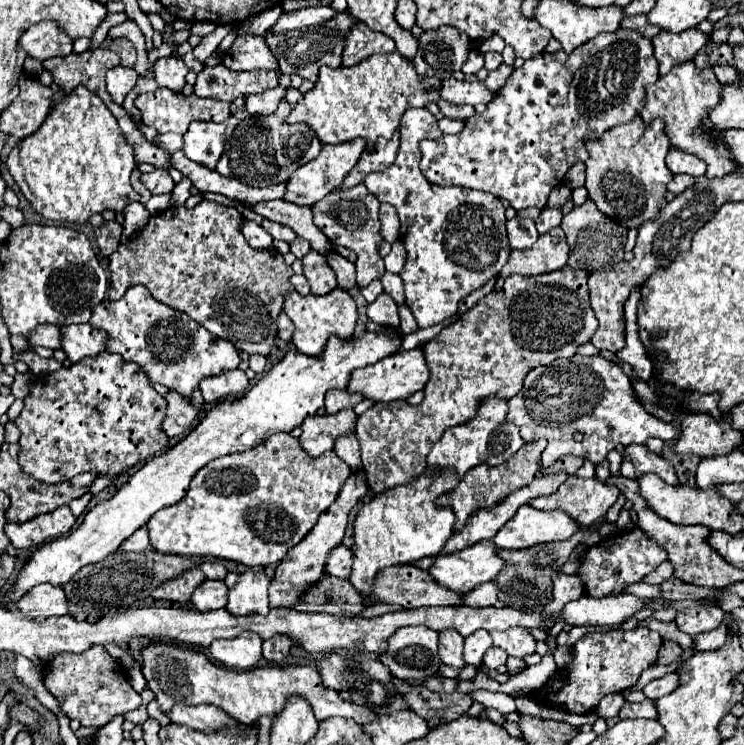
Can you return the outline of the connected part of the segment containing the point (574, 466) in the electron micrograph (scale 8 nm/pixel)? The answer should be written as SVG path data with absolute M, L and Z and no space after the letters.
M564 456L564 458L560 458L556 464L552 464L550 468L540 466L540 472L542 472L542 474L558 474L558 472L574 474L574 472L582 466L582 462L584 462L584 458L578 458L578 456Z

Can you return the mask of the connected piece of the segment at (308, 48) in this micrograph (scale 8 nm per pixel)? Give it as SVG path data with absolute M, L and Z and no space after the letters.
M340 12L328 22L316 24L312 28L304 30L292 30L284 34L266 34L266 44L272 48L272 54L276 56L282 74L298 74L304 80L316 82L318 80L318 70L322 66L330 68L340 68L342 66L342 50L346 44L346 36L350 30L358 24L358 18L354 18L348 12Z

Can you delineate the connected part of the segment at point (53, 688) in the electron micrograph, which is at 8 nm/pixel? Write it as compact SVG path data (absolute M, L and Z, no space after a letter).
M92 646L88 652L76 656L56 656L56 660L44 668L44 684L60 702L64 714L80 720L82 726L102 728L114 716L136 710L142 704L142 698L130 686L124 668L100 646Z

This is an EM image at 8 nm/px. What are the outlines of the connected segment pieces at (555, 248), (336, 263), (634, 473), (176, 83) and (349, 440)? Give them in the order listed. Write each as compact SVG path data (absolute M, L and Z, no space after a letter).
M554 228L552 232L538 238L538 242L528 250L512 250L508 264L502 268L494 290L500 290L504 280L510 274L522 276L538 276L546 272L554 272L566 266L568 260L568 244L562 228Z
M328 256L328 264L332 266L332 270L336 272L338 276L338 286L344 288L344 290L352 290L356 288L356 270L354 270L354 264L348 262L346 258L342 256Z
M632 446L632 448L626 448L626 458L622 460L622 476L624 478L632 478L636 480L640 474L648 474L648 472L654 472L658 474L664 482L676 486L678 484L678 476L676 476L676 470L672 466L672 462L668 462L666 458L650 452L646 446Z
M166 56L166 58L158 58L154 62L154 78L156 78L158 86L180 92L182 86L186 84L186 74L188 74L188 66L180 58Z
M342 436L340 440L336 440L336 448L334 452L350 466L352 472L362 472L362 462L360 462L360 446L358 440L352 436Z

